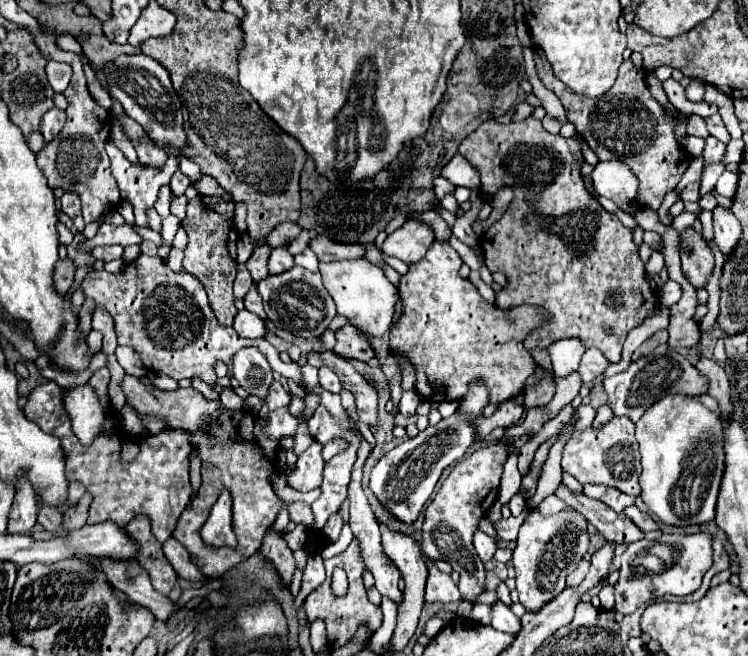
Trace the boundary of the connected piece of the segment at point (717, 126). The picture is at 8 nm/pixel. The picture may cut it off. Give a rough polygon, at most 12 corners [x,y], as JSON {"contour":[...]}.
{"contour":[[720,114],[706,118],[710,136],[724,144],[730,142],[730,134]]}

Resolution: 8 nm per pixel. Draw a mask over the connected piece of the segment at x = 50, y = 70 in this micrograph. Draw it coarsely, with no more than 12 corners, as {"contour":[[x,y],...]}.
{"contour":[[50,60],[48,82],[54,92],[64,92],[72,78],[72,66]]}

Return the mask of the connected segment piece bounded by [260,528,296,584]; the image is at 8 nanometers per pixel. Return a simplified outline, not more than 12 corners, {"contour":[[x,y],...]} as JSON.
{"contour":[[268,528],[260,552],[290,584],[296,562],[284,532]]}

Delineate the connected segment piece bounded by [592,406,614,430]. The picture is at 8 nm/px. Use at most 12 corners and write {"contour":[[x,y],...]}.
{"contour":[[608,406],[598,408],[592,422],[594,430],[600,430],[614,418]]}

